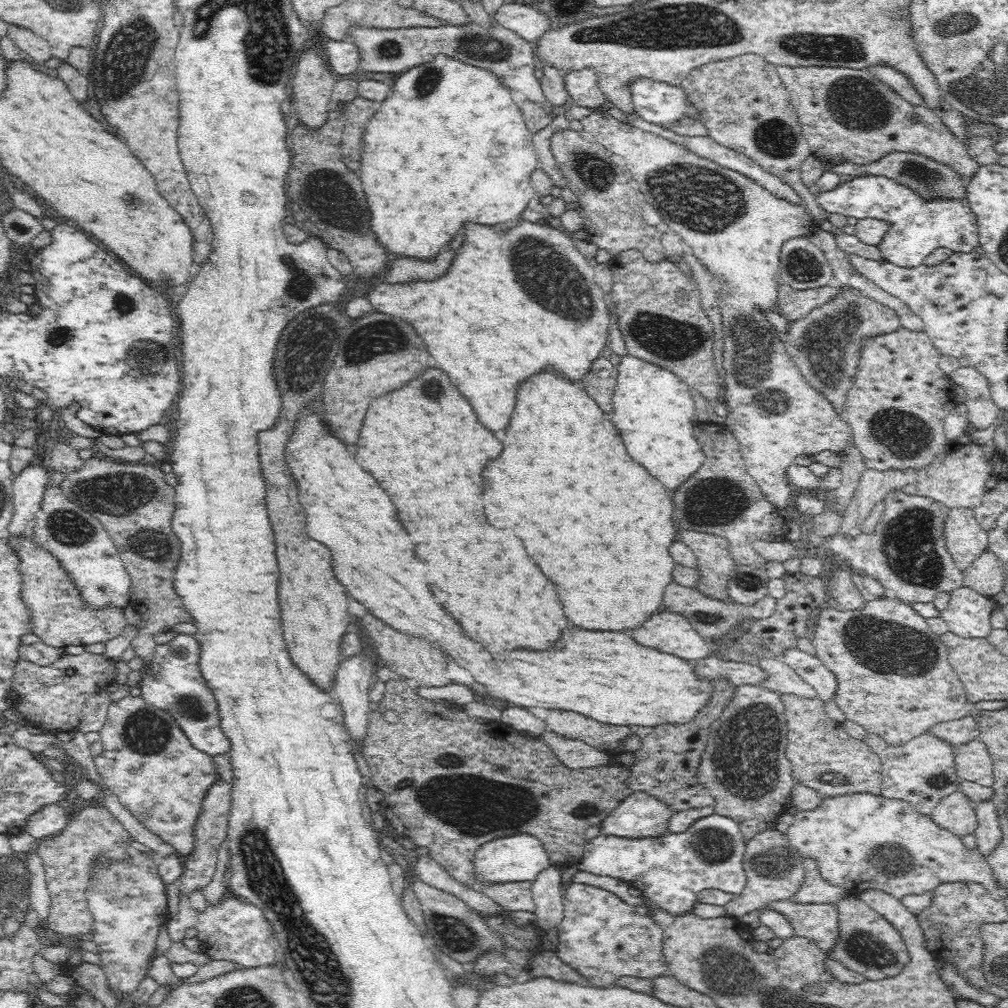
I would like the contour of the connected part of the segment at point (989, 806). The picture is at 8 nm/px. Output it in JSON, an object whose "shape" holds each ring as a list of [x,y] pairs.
{"shape":[[[995,799],[975,803],[977,822],[973,834],[976,838],[977,849],[986,856],[1000,844],[1002,838],[996,803]]]}

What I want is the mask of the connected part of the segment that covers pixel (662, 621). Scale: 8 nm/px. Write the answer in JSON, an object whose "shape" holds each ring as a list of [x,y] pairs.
{"shape":[[[668,610],[654,614],[634,632],[630,630],[630,636],[644,646],[694,662],[710,655],[709,641],[682,614]]]}

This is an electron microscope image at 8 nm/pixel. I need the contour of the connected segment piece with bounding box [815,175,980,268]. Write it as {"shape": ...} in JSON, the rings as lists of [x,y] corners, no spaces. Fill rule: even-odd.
{"shape":[[[863,175],[851,178],[832,190],[819,191],[815,200],[828,214],[843,214],[846,217],[887,220],[891,227],[878,244],[883,259],[900,267],[911,268],[922,264],[934,248],[949,248],[950,251],[969,253],[979,250],[977,218],[970,209],[968,200],[920,197],[915,190],[898,184],[881,175]]]}

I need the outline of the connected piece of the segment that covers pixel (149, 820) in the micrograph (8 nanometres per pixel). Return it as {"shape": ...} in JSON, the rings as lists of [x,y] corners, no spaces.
{"shape":[[[127,695],[118,702],[110,703],[106,720],[97,734],[104,753],[94,757],[94,762],[104,786],[111,794],[118,796],[120,804],[129,810],[144,828],[158,834],[180,854],[190,854],[194,840],[192,830],[200,812],[200,802],[208,786],[212,786],[218,778],[213,757],[192,746],[176,719],[167,710],[148,705],[142,696]]]}

